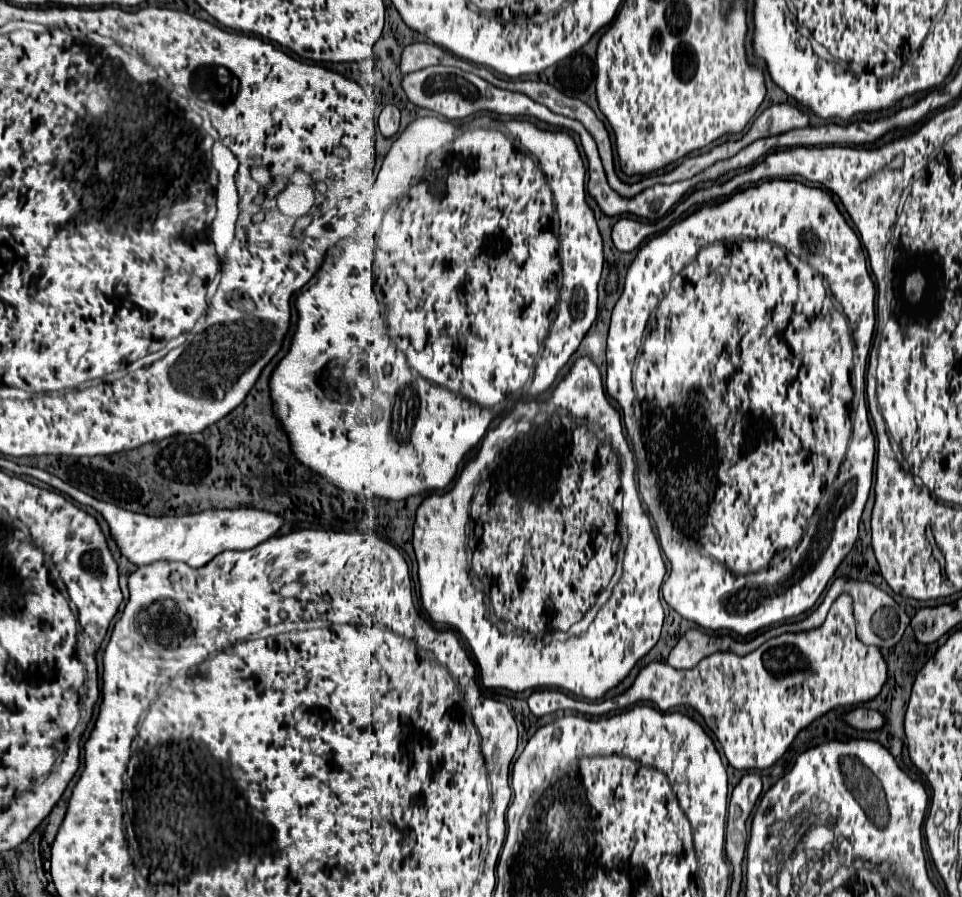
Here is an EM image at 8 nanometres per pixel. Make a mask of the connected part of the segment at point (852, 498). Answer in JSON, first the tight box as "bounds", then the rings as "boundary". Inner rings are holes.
{"bounds":[605,180,876,638],"boundary":[[[766,180],[760,186],[738,190],[722,202],[704,204],[690,216],[670,226],[664,234],[650,238],[632,260],[626,272],[622,296],[612,310],[606,348],[605,388],[624,414],[626,432],[623,424],[622,432],[630,450],[634,452],[640,498],[656,524],[662,552],[670,564],[668,578],[664,580],[660,592],[668,606],[684,620],[690,620],[706,630],[716,632],[722,628],[746,638],[762,628],[798,618],[816,604],[840,562],[854,548],[862,510],[873,484],[876,456],[876,436],[868,422],[865,392],[865,367],[876,322],[876,294],[862,244],[856,232],[844,220],[832,194],[824,188],[804,186],[802,182],[794,180]],[[832,298],[838,298],[842,312],[834,306]],[[826,490],[836,490],[830,494],[830,508],[822,508],[826,504],[822,502]]]}

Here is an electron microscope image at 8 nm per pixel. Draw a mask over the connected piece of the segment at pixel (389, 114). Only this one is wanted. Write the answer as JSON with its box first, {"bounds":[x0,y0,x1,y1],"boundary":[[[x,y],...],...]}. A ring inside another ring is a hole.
{"bounds":[378,106,400,136],"boundary":[[[384,106],[384,110],[380,112],[378,118],[378,128],[382,132],[382,136],[394,136],[398,132],[400,126],[400,110],[396,106]]]}

